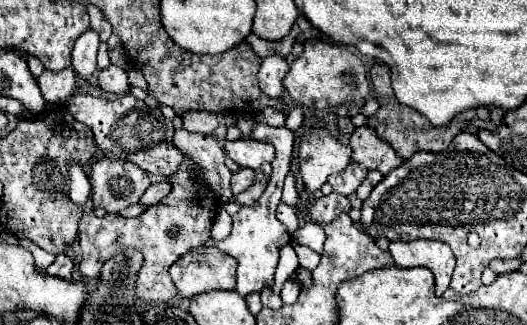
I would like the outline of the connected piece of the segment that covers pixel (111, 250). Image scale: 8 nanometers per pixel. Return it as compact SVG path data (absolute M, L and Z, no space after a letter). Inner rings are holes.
M184 154L184 162L180 164L178 172L168 178L172 184L172 190L168 196L164 196L158 204L150 206L146 212L142 212L136 218L120 218L114 214L108 214L104 218L98 218L92 210L92 204L88 202L84 206L84 216L80 220L78 236L82 246L82 262L80 262L80 274L84 278L98 278L100 266L110 260L110 256L120 254L124 248L134 246L142 252L144 264L138 274L136 282L136 296L152 306L166 304L176 296L176 286L172 284L172 278L168 274L168 268L188 250L202 246L210 240L210 228L216 218L218 210L218 198L210 190L210 184L204 180L202 170L196 166L196 162ZM170 226L178 226L178 238L172 240L168 236Z

